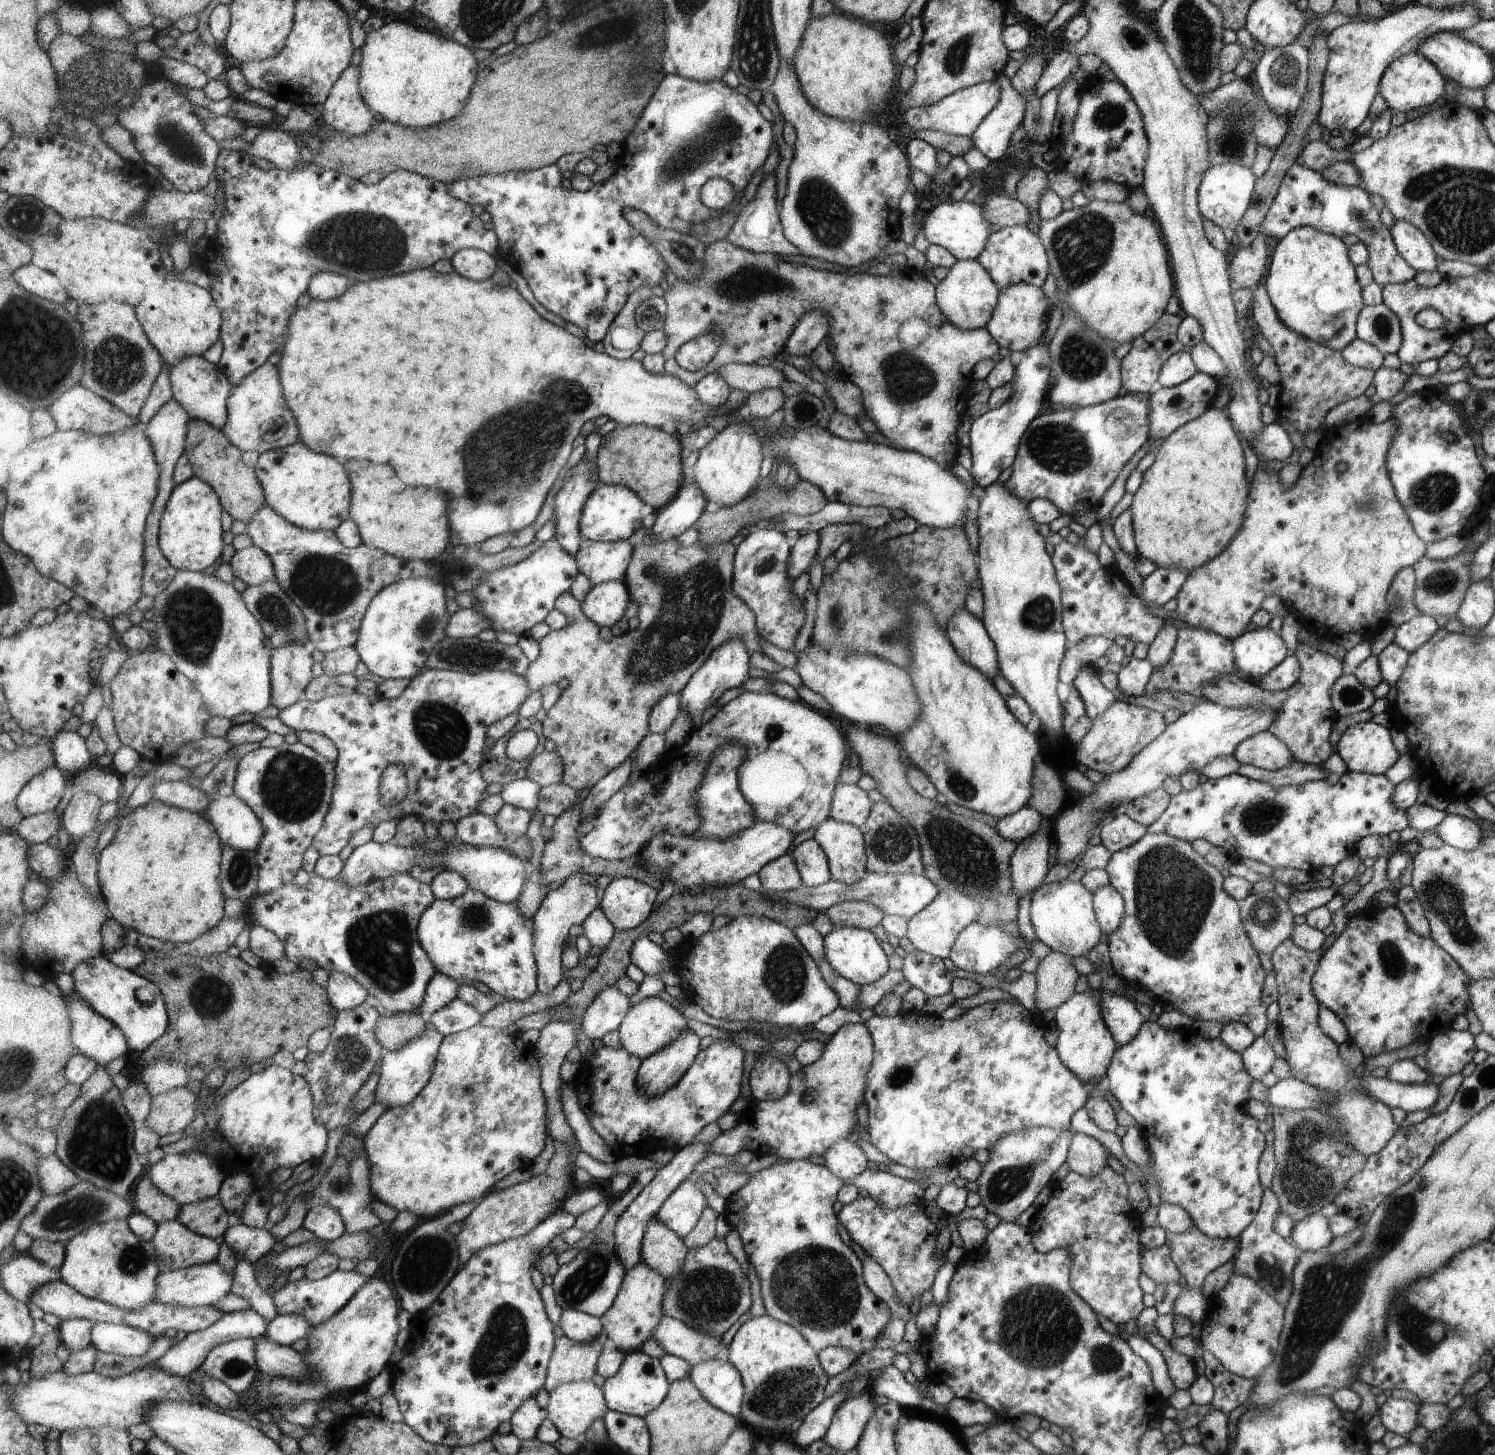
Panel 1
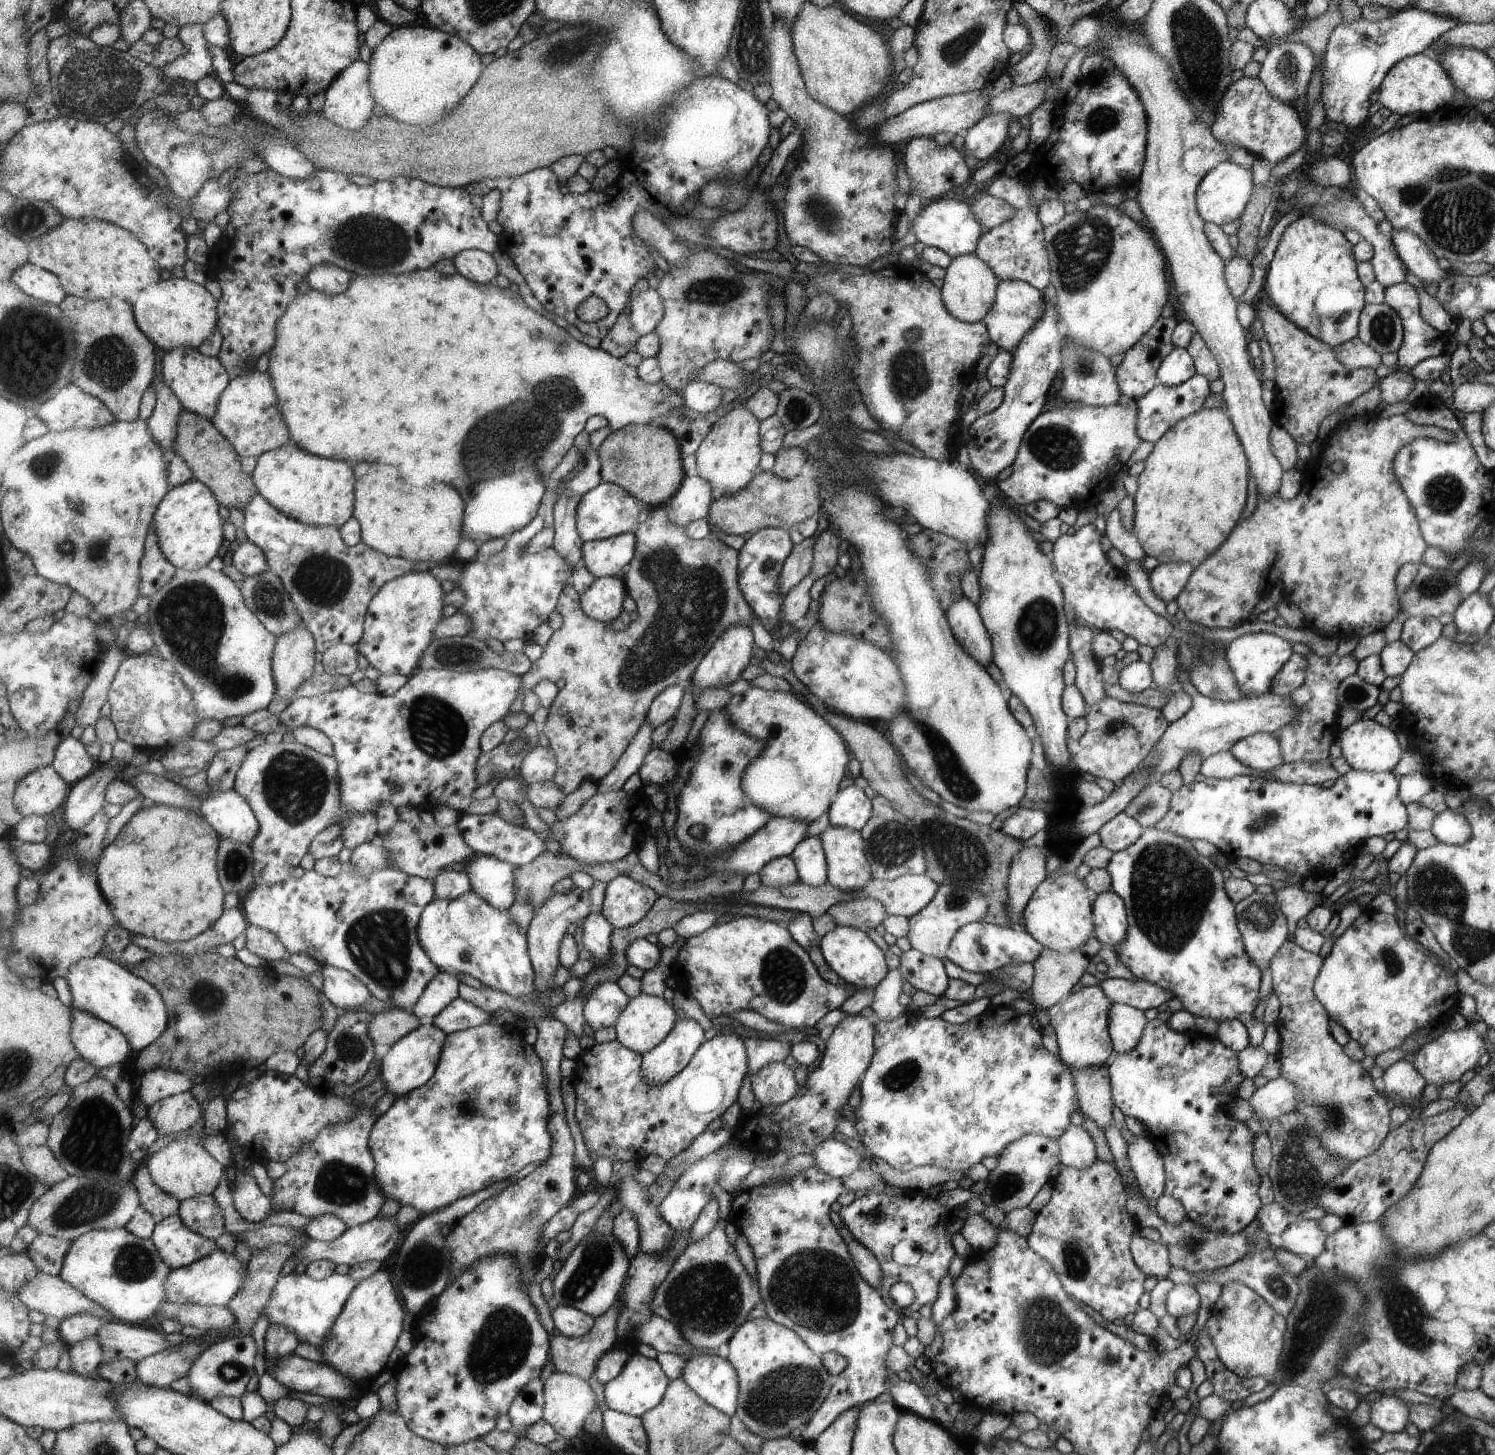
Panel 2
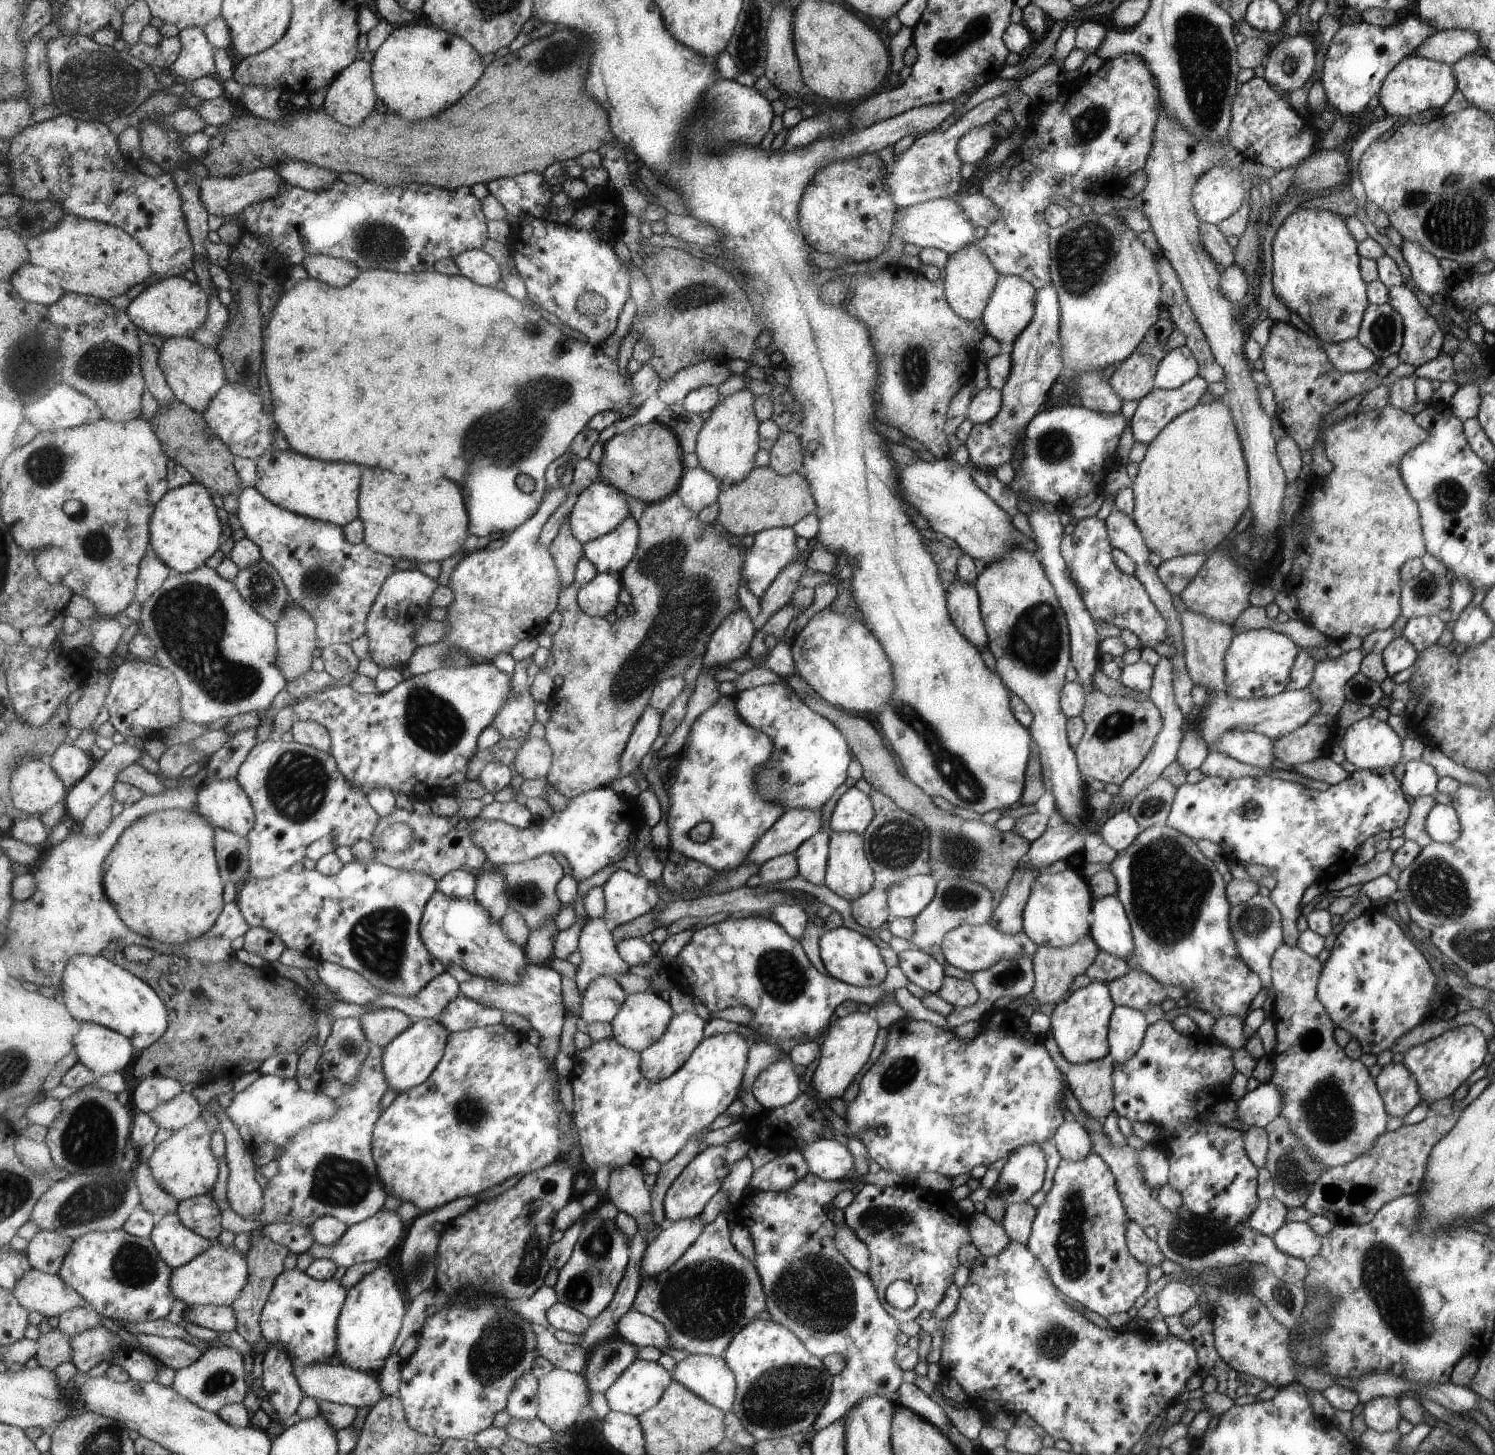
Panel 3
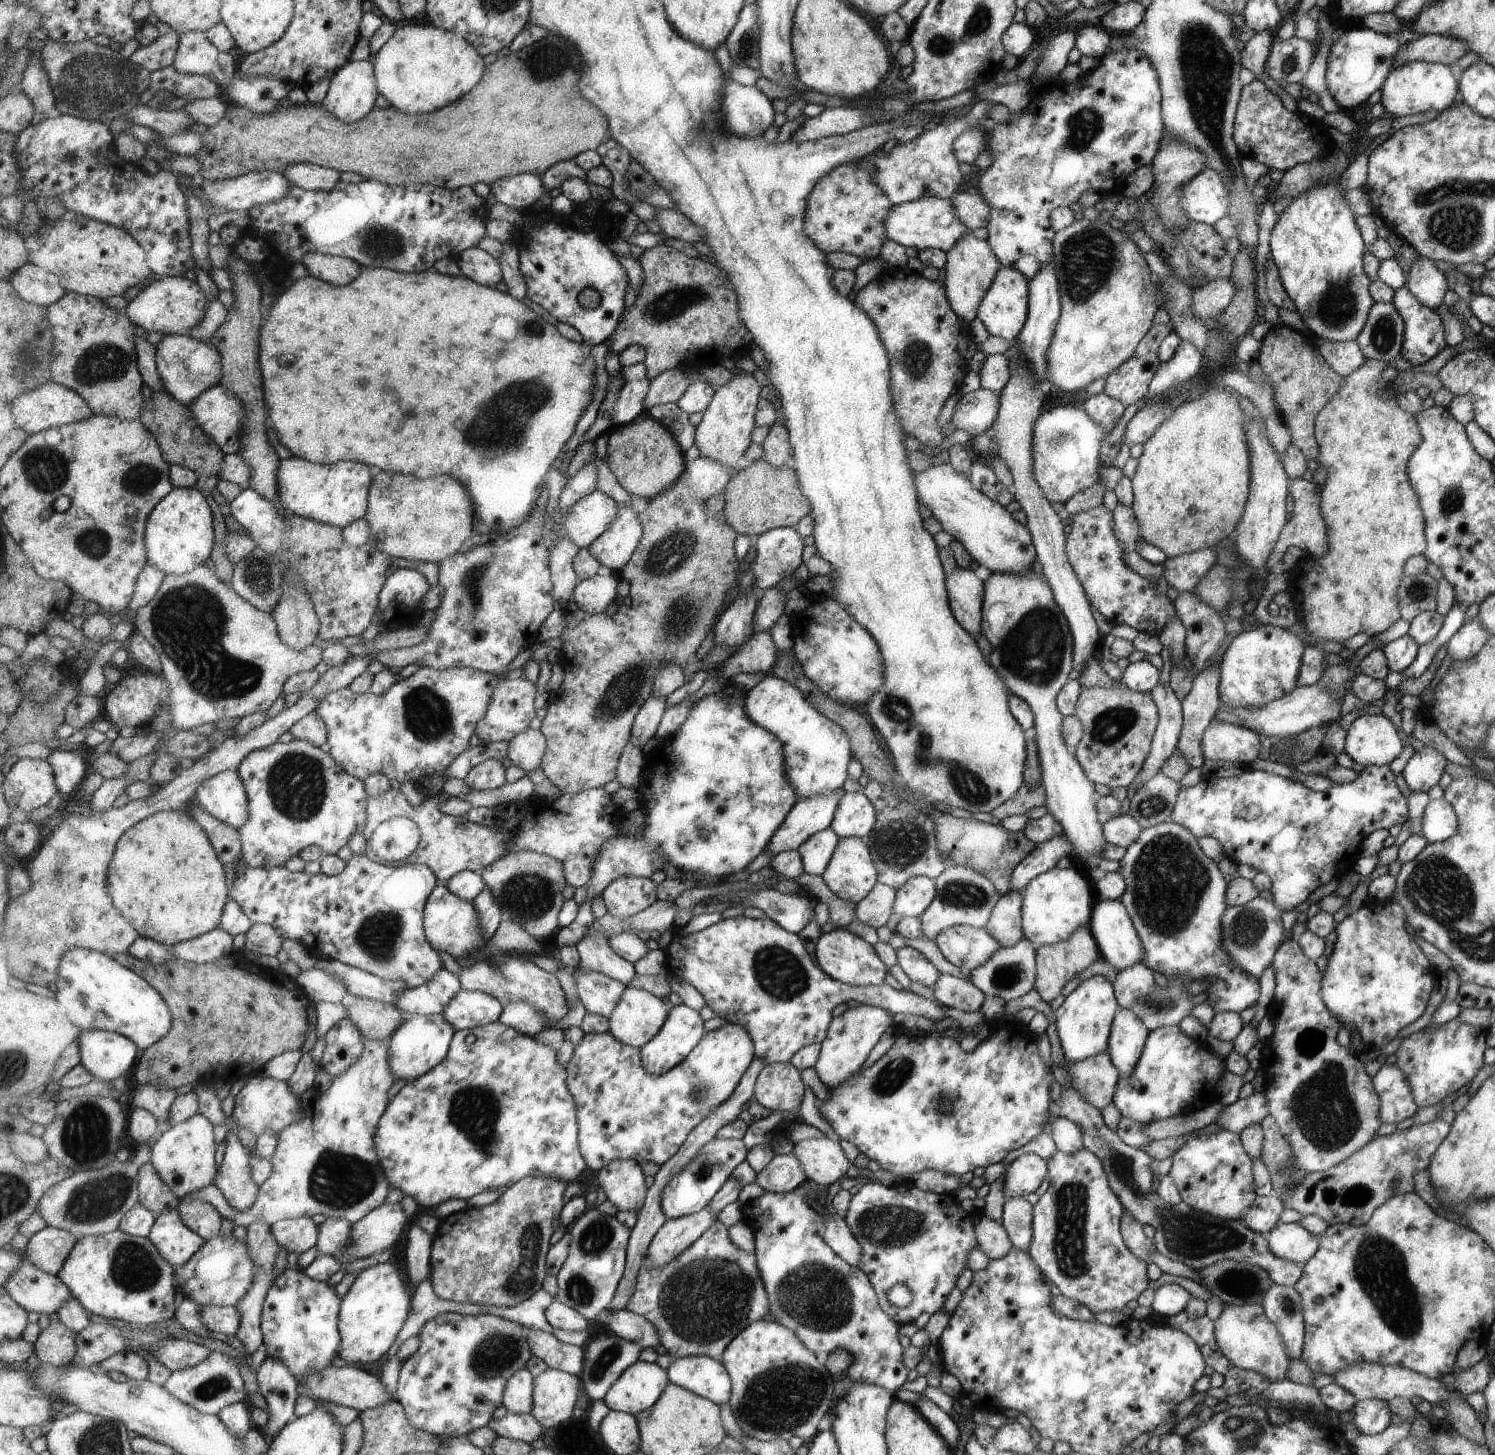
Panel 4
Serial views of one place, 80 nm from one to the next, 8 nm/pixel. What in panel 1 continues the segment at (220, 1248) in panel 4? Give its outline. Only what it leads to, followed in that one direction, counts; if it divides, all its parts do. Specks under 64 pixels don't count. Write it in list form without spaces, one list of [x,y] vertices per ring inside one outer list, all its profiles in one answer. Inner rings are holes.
[[[217,1263],[179,1269],[173,1272],[160,1271],[156,1278],[155,1301],[188,1307],[215,1305],[220,1300],[224,1300],[231,1292],[231,1286],[233,1286],[233,1276],[225,1274]]]

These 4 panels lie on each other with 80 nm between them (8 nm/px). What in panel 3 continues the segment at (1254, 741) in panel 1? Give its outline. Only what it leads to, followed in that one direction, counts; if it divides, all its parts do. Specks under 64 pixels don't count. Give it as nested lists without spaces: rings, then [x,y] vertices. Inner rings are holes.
[[[1225,731],[1213,745],[1207,746],[1211,752],[1226,754],[1246,765],[1268,768],[1276,764],[1275,742],[1259,733]]]

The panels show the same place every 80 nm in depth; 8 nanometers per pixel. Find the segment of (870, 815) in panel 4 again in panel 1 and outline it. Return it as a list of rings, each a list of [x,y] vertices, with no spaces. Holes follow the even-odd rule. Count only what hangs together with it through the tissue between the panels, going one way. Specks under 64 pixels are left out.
[[[839,781],[834,786],[834,799],[831,800],[831,819],[861,828],[872,806],[866,791],[861,790],[855,783]]]

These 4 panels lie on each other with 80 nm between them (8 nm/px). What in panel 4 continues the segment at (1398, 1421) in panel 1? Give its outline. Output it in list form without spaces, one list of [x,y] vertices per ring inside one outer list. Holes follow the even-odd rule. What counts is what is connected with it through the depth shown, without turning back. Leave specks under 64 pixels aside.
[[[1365,1399],[1357,1401],[1353,1406],[1353,1424],[1363,1434],[1375,1434],[1389,1426],[1392,1412],[1388,1401],[1381,1399]]]

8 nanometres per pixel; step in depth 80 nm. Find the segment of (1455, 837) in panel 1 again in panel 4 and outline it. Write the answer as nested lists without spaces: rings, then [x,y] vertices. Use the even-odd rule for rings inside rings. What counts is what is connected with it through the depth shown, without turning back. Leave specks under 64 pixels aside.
[[[1443,798],[1429,799],[1421,815],[1422,834],[1428,843],[1448,839],[1458,828],[1454,808]]]

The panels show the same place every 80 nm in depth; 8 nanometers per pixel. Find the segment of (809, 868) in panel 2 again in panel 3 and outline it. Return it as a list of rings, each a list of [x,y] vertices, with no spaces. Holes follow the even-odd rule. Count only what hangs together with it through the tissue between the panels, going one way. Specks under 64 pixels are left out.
[[[817,831],[792,852],[798,863],[798,876],[811,884],[825,884],[826,862],[829,858],[828,834]]]

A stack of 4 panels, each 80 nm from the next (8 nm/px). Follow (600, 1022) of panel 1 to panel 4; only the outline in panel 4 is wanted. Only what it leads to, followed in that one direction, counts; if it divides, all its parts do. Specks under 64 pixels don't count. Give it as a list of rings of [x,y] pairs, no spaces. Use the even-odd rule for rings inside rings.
[[[578,966],[568,969],[577,984],[577,993],[587,1010],[608,1019],[626,991],[626,984],[595,971],[579,971]]]

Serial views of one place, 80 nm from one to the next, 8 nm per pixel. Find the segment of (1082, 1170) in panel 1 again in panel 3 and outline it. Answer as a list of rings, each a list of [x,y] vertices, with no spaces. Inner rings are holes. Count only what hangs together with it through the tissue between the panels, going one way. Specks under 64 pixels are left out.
[[[1076,1121],[1061,1124],[1051,1140],[1063,1160],[1078,1161],[1092,1152],[1088,1132]]]

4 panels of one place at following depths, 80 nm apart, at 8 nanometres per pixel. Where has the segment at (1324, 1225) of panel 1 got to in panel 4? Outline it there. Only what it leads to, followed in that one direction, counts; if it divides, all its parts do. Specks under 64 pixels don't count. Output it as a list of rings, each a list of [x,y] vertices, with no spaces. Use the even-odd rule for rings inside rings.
[[[1299,1223],[1275,1225],[1265,1237],[1274,1256],[1300,1266],[1318,1250],[1318,1235],[1305,1230]]]

